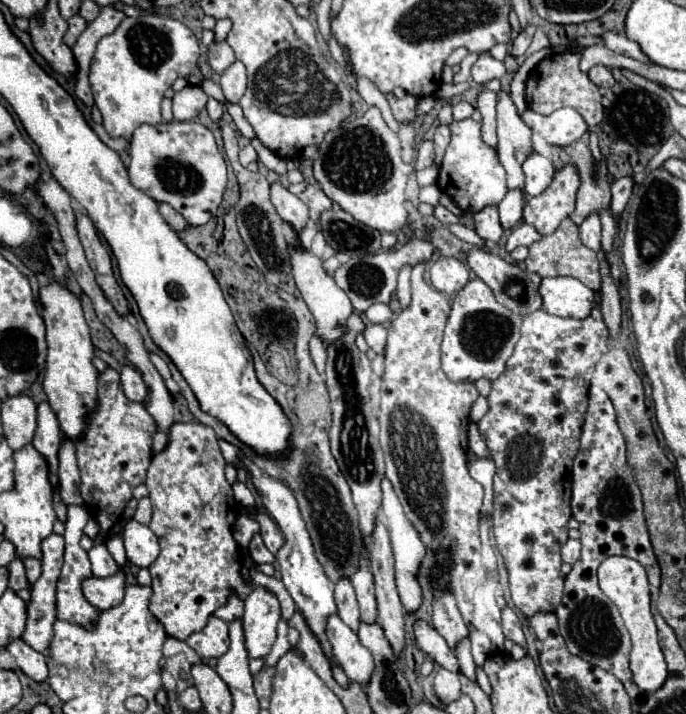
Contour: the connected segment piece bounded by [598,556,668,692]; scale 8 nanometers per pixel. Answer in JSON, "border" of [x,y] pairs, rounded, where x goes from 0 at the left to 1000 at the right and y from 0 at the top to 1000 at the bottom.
{"border":[[[889,779],[875,790],[872,812],[875,812],[875,826],[901,852],[918,885],[918,894],[921,894],[918,938],[924,944],[924,955],[936,966],[945,966],[945,969],[959,966],[965,955],[971,952],[974,938],[971,938],[971,927],[968,927],[968,919],[959,902],[959,891],[956,891],[956,874],[950,866],[950,854],[948,854],[948,829],[945,829],[945,810],[942,810],[939,793],[915,779]]]}

